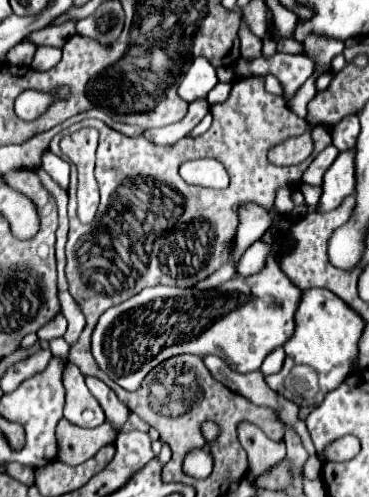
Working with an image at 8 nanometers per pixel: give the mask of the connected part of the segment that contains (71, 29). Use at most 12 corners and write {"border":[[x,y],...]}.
{"border":[[77,21],[35,31],[35,45],[63,47]]}

